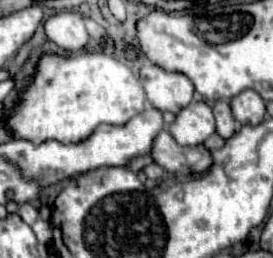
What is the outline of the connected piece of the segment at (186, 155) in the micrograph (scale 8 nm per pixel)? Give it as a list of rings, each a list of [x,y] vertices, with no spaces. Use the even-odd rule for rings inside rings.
[[[161,130],[151,146],[151,158],[163,170],[173,174],[199,174],[211,166],[209,150],[193,148],[193,146],[179,146],[167,130]]]

